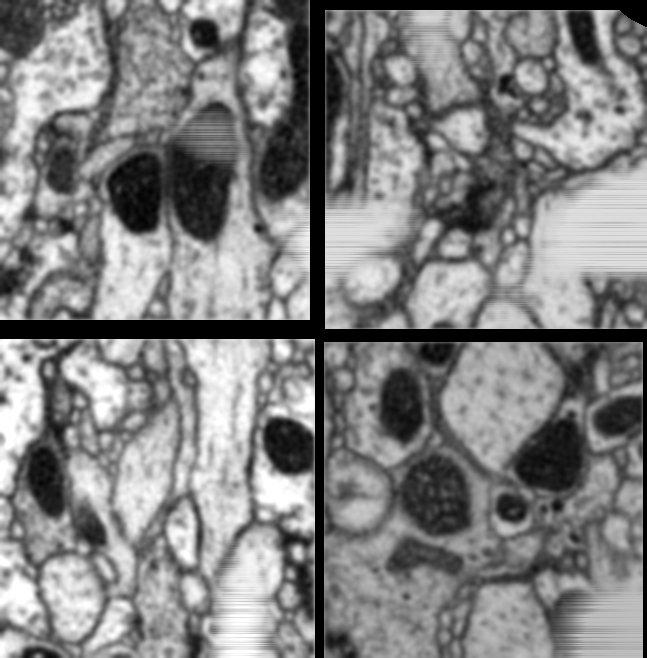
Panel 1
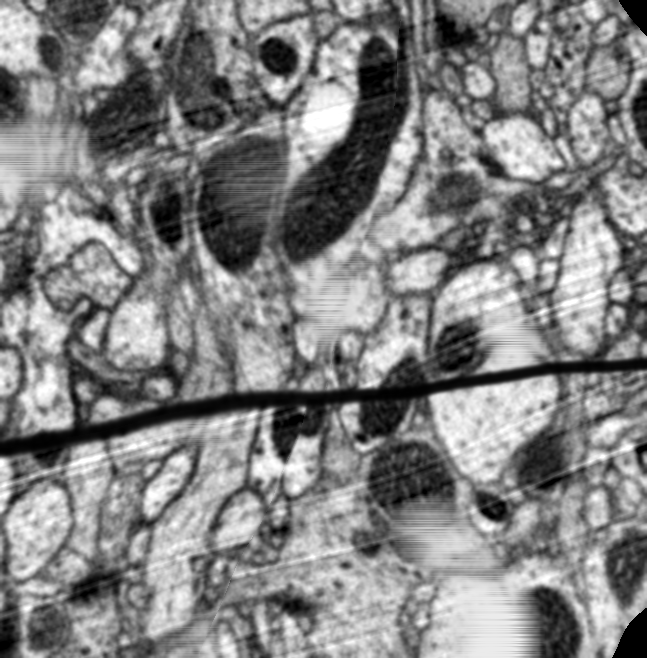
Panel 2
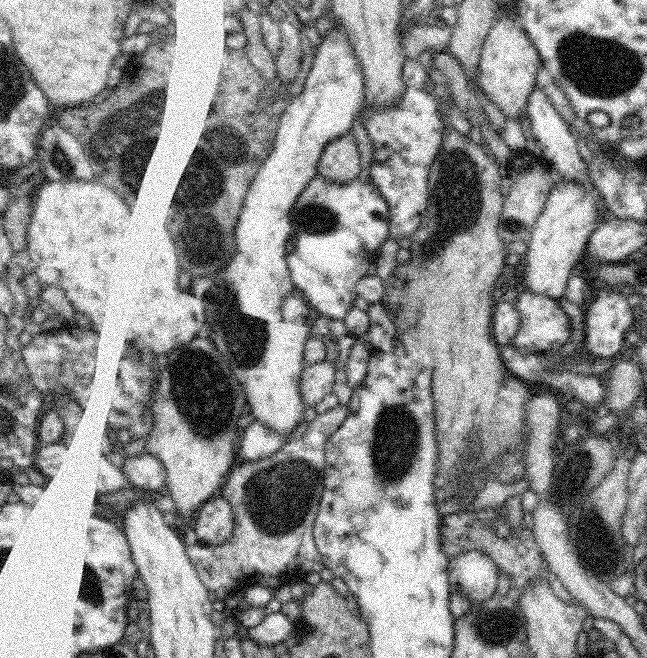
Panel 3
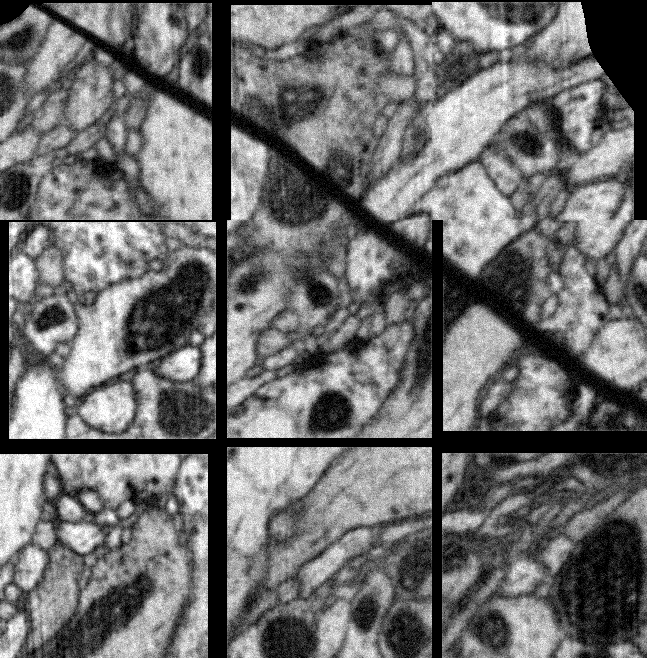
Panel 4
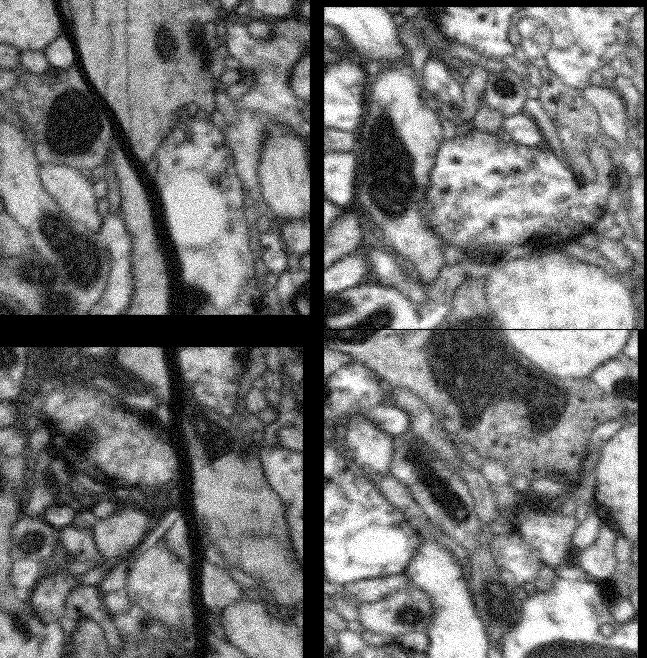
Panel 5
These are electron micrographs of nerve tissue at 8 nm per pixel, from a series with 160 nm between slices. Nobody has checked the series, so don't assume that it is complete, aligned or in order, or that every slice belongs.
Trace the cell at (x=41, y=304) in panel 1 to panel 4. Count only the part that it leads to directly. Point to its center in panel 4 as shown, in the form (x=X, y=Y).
(x=543, y=399)

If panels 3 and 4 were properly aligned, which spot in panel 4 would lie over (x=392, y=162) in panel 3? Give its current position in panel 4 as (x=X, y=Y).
(x=462, y=243)

